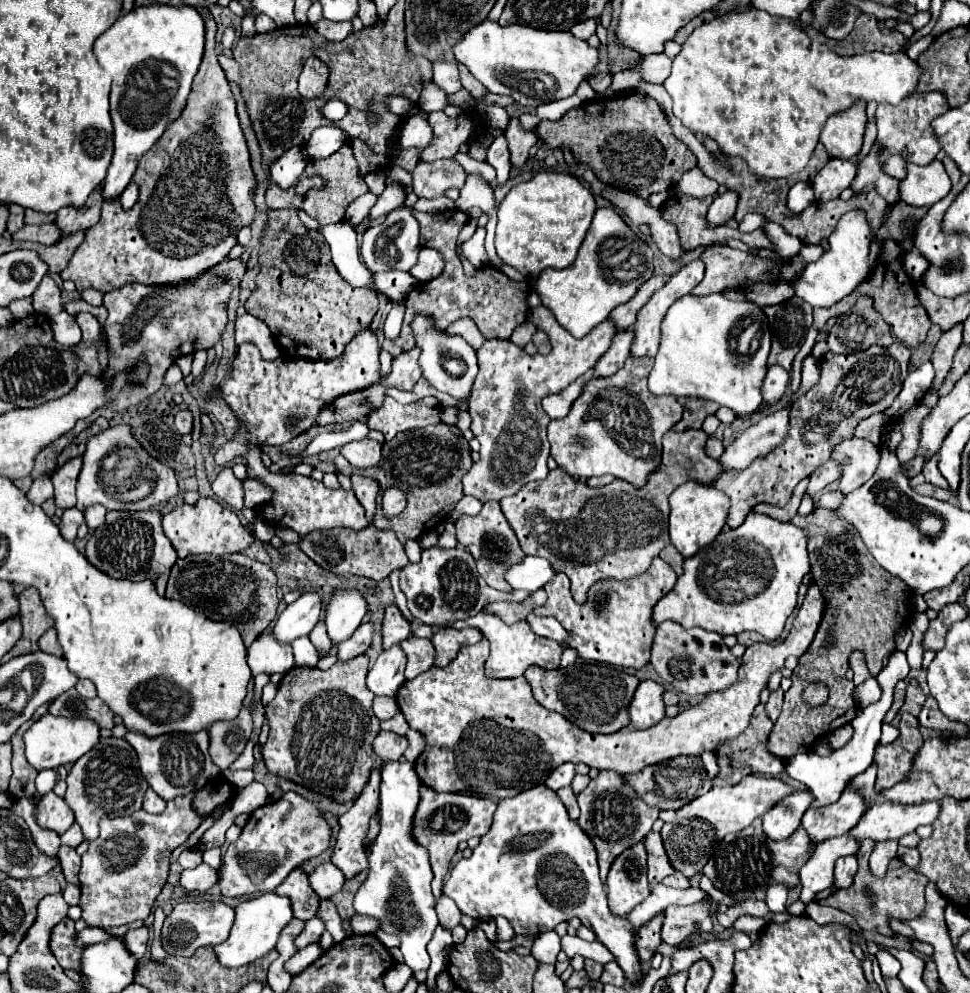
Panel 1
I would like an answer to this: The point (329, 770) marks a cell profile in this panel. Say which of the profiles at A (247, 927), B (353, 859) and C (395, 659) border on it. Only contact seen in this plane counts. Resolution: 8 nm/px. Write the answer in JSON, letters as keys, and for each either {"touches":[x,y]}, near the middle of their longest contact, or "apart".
{"A":"apart","B":{"touches":[365,784]},"C":{"touches":[367,684]}}

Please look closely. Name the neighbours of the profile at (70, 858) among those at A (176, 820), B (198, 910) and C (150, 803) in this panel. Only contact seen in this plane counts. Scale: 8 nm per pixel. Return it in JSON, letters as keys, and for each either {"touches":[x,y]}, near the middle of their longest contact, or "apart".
{"A":{"touches":[78,871]},"B":"apart","C":"apart"}

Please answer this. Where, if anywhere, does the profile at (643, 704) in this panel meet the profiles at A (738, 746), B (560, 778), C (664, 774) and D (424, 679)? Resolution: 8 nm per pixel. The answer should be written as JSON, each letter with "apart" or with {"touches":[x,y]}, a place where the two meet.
{"A":"apart","B":"apart","C":"apart","D":{"touches":[646,727]}}

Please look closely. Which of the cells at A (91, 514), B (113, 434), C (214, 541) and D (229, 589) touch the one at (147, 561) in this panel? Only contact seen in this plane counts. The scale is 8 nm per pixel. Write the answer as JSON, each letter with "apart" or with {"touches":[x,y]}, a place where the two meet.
{"A":{"touches":[102,523]},"B":{"touches":[132,510]},"C":{"touches":[168,538]},"D":{"touches":[168,577]}}

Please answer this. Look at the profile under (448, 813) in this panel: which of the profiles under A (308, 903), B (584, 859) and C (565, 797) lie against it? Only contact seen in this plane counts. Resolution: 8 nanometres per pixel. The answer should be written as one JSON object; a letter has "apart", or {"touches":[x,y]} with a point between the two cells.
{"A":"apart","B":{"touches":[492,821]},"C":"apart"}

